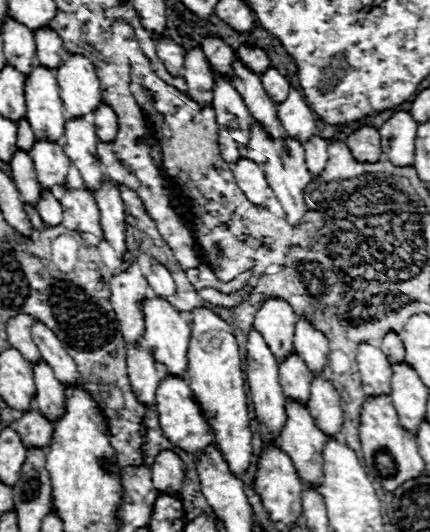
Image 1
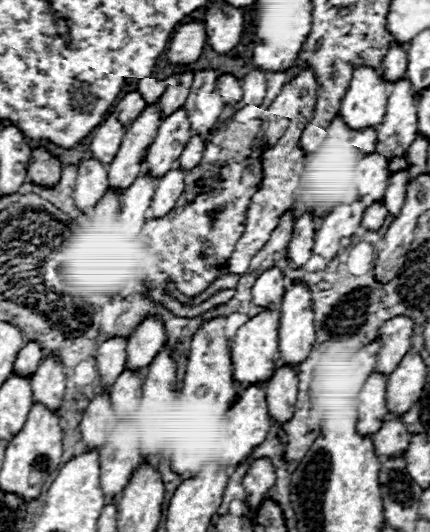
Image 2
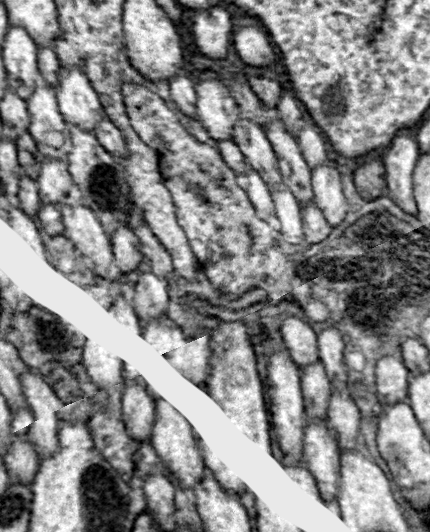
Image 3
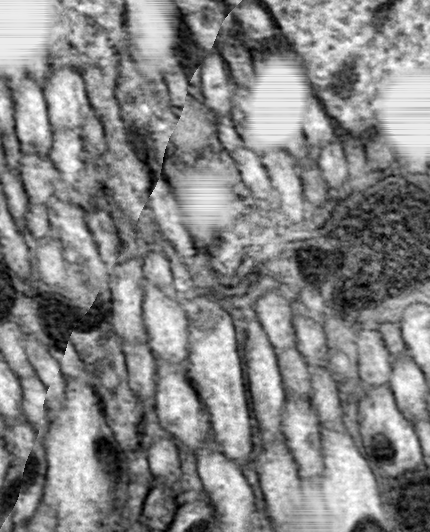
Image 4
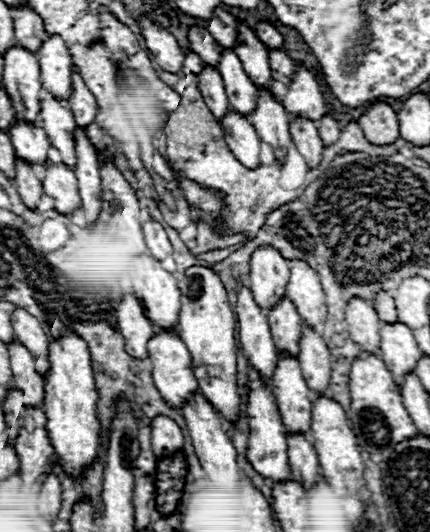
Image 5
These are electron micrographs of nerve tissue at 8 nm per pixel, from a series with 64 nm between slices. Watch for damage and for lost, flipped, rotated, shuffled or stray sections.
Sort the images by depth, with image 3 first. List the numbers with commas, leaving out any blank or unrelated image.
3, 2, 4, 1, 5

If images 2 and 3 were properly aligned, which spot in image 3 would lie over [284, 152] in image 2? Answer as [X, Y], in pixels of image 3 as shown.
[136, 148]

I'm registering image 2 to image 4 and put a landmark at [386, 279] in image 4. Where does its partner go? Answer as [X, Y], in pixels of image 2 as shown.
[39, 288]

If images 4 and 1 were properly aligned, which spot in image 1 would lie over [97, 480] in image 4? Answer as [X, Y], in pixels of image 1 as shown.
[100, 500]

